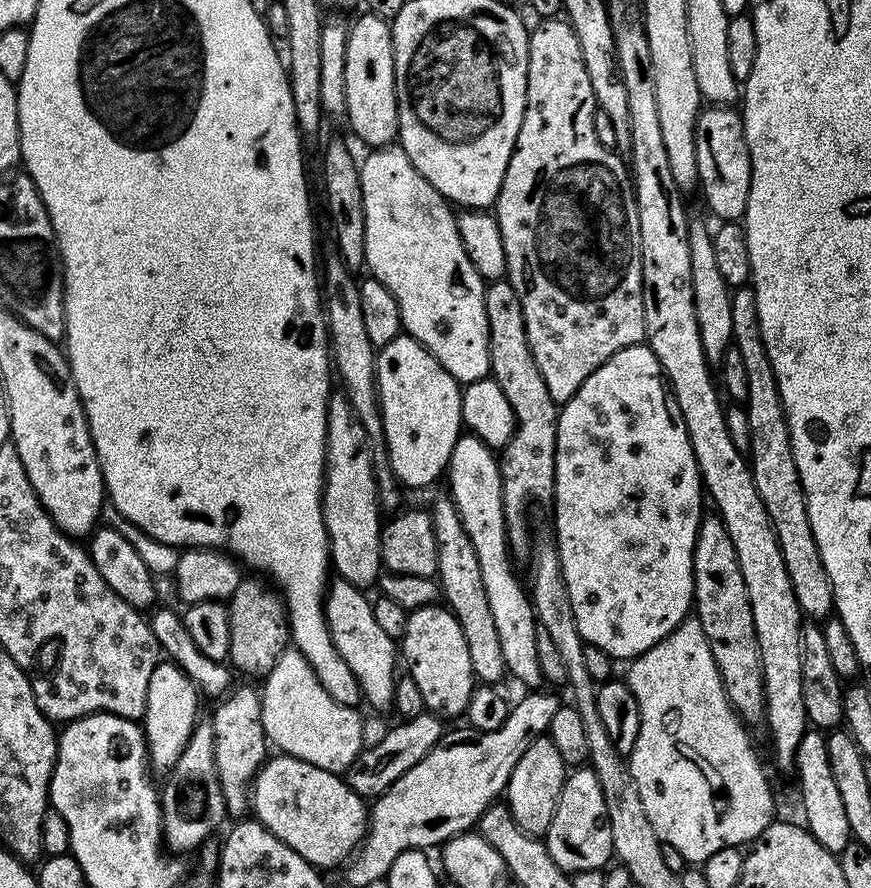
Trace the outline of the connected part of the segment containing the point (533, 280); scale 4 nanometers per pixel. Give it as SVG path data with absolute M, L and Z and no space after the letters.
M544 18L537 28L528 34L528 77L526 78L526 106L522 126L506 174L502 178L500 193L494 205L494 215L502 230L502 246L506 246L507 279L518 290L518 302L522 302L522 314L526 322L526 338L530 342L530 354L542 370L542 379L546 381L546 390L558 406L563 406L586 378L606 362L618 350L634 346L645 339L644 334L644 283L642 282L642 258L640 257L640 223L636 209L636 193L630 179L630 168L613 149L598 142L594 134L594 114L597 112L594 90L590 87L590 78L586 75L586 62L582 62L582 46L578 46L578 34L574 34L572 25L564 18Z

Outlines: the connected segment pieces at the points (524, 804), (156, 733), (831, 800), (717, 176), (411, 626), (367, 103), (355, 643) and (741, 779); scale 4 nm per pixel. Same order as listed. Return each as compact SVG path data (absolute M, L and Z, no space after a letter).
M539 738L530 745L510 774L506 789L506 803L514 822L523 832L537 838L543 837L554 818L556 803L564 785L566 765L554 742L549 738Z
M161 662L156 665L154 674L150 674L150 686L146 690L146 710L142 717L144 741L148 743L148 758L153 769L170 770L178 762L186 742L198 719L196 711L202 703L196 687L177 664Z
M809 730L804 733L802 742L798 742L798 754L794 765L794 776L800 779L800 804L804 807L803 823L808 829L808 833L826 846L826 850L839 854L849 842L852 841L852 831L850 821L846 819L846 805L842 802L842 794L838 791L838 786L834 782L834 774L830 771L830 758L826 754L827 735L820 730Z
M708 106L696 119L696 165L698 166L698 188L704 191L708 208L720 222L736 222L743 217L750 198L752 163L744 133L744 117L732 106Z
M434 603L409 612L402 641L402 660L408 663L407 675L414 678L427 711L441 718L463 717L467 713L470 694L478 681L472 672L466 634L462 634L462 626L452 611Z
M363 14L351 21L346 42L346 121L352 132L372 148L383 148L397 139L398 106L392 25L383 16Z
M337 577L326 588L324 597L324 617L332 635L338 654L342 654L342 662L354 670L354 678L358 678L358 686L363 703L369 704L369 709L386 710L392 708L392 699L396 689L396 660L398 664L398 644L385 634L374 618L372 600L361 589L352 583Z
M695 618L683 620L666 639L650 646L627 668L626 683L638 700L640 729L638 742L626 763L638 794L642 794L646 818L650 818L650 826L654 826L660 843L674 846L689 865L700 866L717 850L755 842L762 830L774 823L772 788L756 757L755 746L748 741L749 729L728 701L702 622Z

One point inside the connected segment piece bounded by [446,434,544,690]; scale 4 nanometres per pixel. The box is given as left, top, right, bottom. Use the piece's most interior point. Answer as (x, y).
(473, 472)

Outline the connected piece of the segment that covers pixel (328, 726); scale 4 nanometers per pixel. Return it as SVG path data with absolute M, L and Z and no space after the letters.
M295 650L284 652L282 658L274 662L274 670L268 672L262 684L260 720L271 747L327 772L347 773L364 748L361 713L356 708L334 702L334 698L326 694L322 682L318 682L306 658Z

